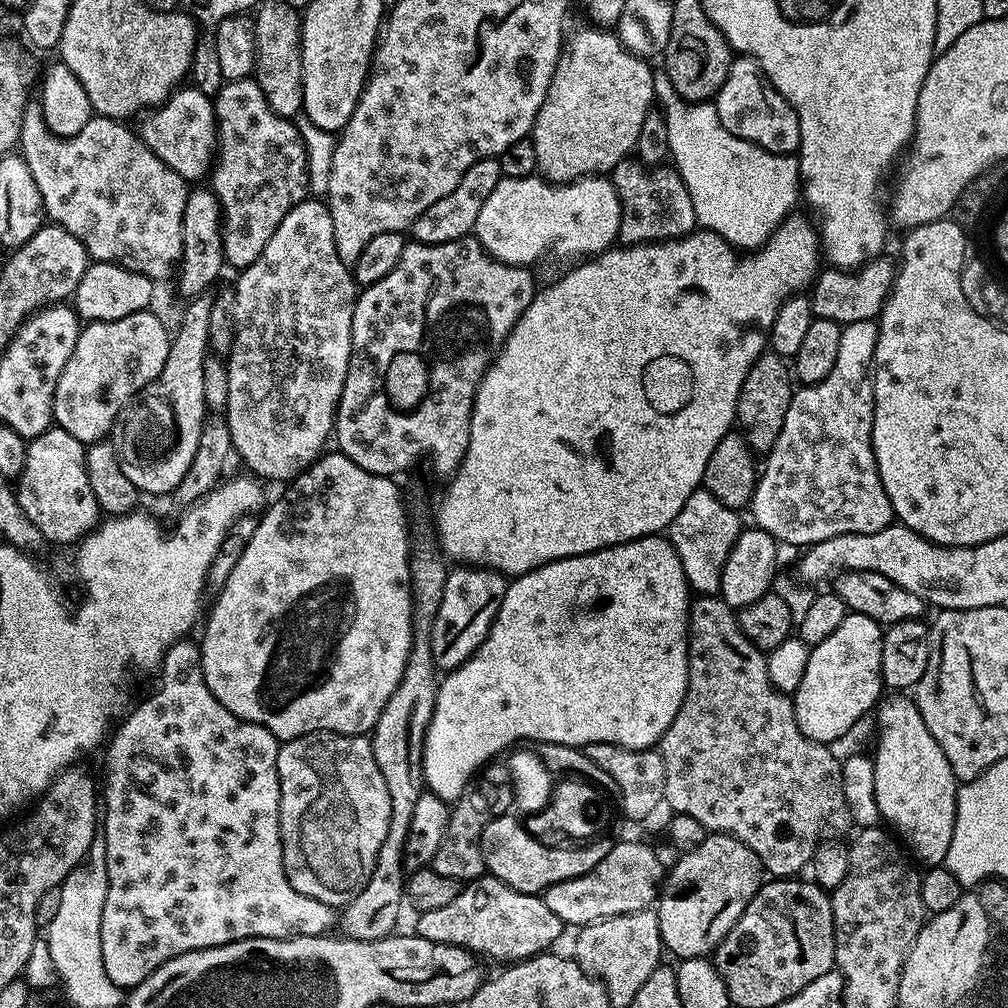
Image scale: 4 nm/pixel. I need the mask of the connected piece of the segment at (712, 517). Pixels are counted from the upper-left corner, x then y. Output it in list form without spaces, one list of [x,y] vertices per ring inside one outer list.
[[[698,490],[686,498],[686,506],[678,510],[678,518],[674,518],[672,525],[666,529],[666,535],[682,562],[682,570],[693,593],[705,596],[719,593],[722,566],[726,564],[726,558],[742,531],[740,516],[737,509],[722,506],[722,502],[718,502],[712,494]]]

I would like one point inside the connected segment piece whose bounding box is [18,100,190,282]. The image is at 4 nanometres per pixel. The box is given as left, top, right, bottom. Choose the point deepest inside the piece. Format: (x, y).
(119, 199)

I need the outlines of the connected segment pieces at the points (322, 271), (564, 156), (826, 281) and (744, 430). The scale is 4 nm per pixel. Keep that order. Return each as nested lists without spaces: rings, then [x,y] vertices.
[[[306,198],[302,203],[295,204],[282,218],[278,230],[266,242],[266,250],[258,254],[258,258],[249,268],[243,269],[240,276],[234,283],[236,297],[232,303],[234,310],[234,342],[226,357],[226,367],[228,370],[228,406],[226,409],[226,419],[230,438],[232,439],[233,453],[245,464],[247,471],[261,481],[284,480],[291,482],[304,473],[315,460],[320,459],[325,451],[324,443],[329,443],[334,432],[336,423],[336,407],[340,404],[342,386],[346,382],[346,370],[350,366],[350,354],[352,353],[352,323],[354,322],[354,306],[358,295],[358,285],[352,279],[349,265],[338,258],[338,250],[334,246],[334,222],[330,218],[330,210],[327,203],[320,198]]]
[[[604,26],[587,27],[565,39],[560,61],[556,63],[548,93],[530,133],[539,175],[554,184],[568,184],[584,176],[611,173],[612,168],[635,149],[638,130],[642,130],[642,122],[654,108],[652,95],[656,92],[656,80],[648,65],[651,63],[643,56],[626,51],[615,31]]]
[[[884,259],[870,260],[855,270],[825,267],[810,285],[813,317],[817,320],[832,320],[841,326],[850,322],[876,320],[884,309],[892,283],[896,281],[897,265]]]
[[[766,350],[750,366],[746,374],[746,382],[742,382],[742,390],[736,403],[735,423],[753,453],[766,454],[774,446],[778,434],[782,430],[782,422],[786,422],[786,410],[790,410],[790,402],[794,391],[794,376],[786,365],[785,357]]]

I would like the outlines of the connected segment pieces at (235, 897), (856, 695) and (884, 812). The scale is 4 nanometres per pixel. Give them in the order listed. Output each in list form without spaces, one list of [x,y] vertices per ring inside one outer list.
[[[185,638],[174,641],[166,650],[164,660],[160,663],[158,669],[159,676],[161,675],[160,689],[153,696],[146,697],[136,709],[133,707],[119,721],[119,724],[121,723],[120,729],[118,729],[118,724],[118,727],[111,733],[110,739],[106,744],[108,753],[104,756],[104,784],[102,780],[102,835],[104,837],[104,845],[106,846],[106,878],[108,879],[108,885],[106,886],[106,904],[102,906],[102,962],[106,966],[106,974],[110,978],[110,982],[114,982],[114,986],[118,986],[121,990],[131,990],[138,987],[151,972],[161,968],[167,960],[187,952],[222,946],[223,944],[229,944],[235,940],[245,940],[246,938],[289,940],[295,936],[323,936],[333,931],[334,925],[338,920],[338,912],[333,905],[326,902],[318,902],[318,898],[306,898],[306,894],[298,894],[298,890],[294,890],[294,886],[290,886],[290,882],[284,873],[284,855],[282,854],[282,842],[280,841],[280,783],[278,782],[278,766],[276,765],[281,741],[277,740],[276,736],[270,734],[270,730],[266,730],[261,724],[251,724],[245,720],[239,720],[234,714],[230,714],[230,710],[226,710],[226,706],[222,706],[222,702],[218,702],[218,698],[214,698],[214,694],[206,686],[204,674],[200,671],[199,663],[200,645],[195,639],[192,641],[192,638]]]
[[[849,612],[846,618],[842,618],[842,626],[838,626],[838,630],[834,630],[834,634],[830,634],[830,638],[826,638],[826,642],[818,642],[809,651],[808,661],[806,662],[806,674],[802,674],[802,682],[798,686],[798,690],[792,696],[792,705],[794,706],[794,718],[798,722],[798,730],[802,730],[802,734],[806,734],[806,738],[810,738],[819,744],[835,745],[835,740],[840,740],[868,711],[875,709],[881,703],[882,689],[884,688],[884,680],[880,676],[882,670],[882,642],[884,641],[884,628],[878,622],[874,622],[874,618],[866,618],[866,614],[858,614],[857,612]]]
[[[911,698],[885,699],[877,709],[878,714],[878,740],[876,752],[873,753],[874,792],[877,799],[881,819],[890,823],[904,838],[903,843],[907,849],[916,854],[915,859],[924,863],[925,867],[943,865],[950,841],[953,838],[954,818],[957,810],[957,790],[959,788],[956,775],[950,768],[946,754],[935,742],[934,736],[926,729],[922,722],[921,712],[915,701]]]

